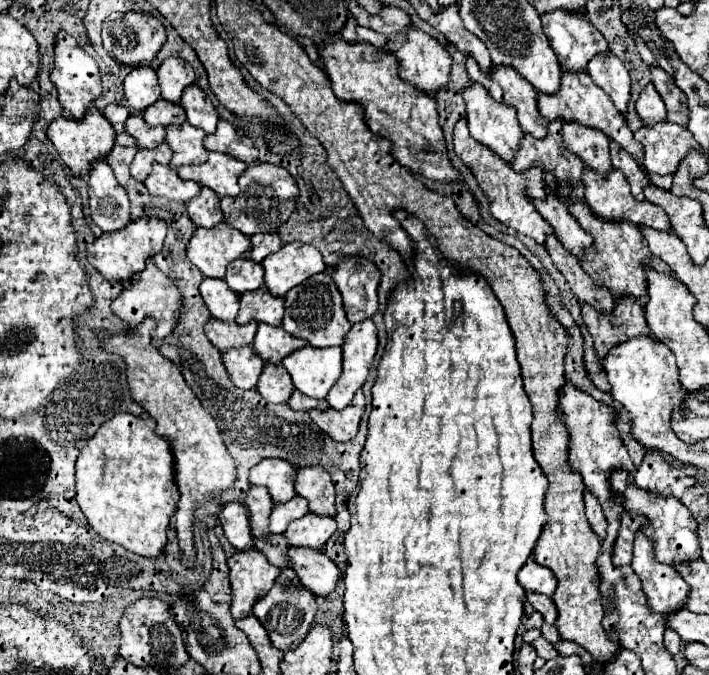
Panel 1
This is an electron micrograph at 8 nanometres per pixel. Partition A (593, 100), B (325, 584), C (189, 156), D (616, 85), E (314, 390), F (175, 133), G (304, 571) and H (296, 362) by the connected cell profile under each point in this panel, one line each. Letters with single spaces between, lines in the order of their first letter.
A
B G
C F
D
E H

